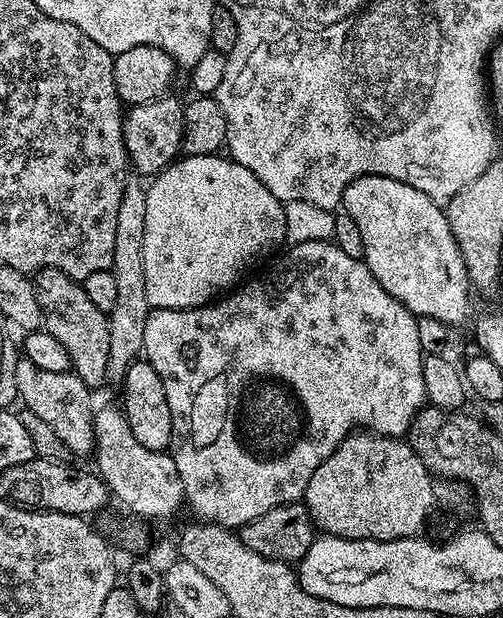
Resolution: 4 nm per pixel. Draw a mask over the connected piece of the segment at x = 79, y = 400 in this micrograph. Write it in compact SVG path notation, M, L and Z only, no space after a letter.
M25 358L16 362L16 390L18 400L24 405L25 411L36 414L60 437L60 442L68 446L68 450L75 457L89 457L94 451L94 413L96 403L92 397L92 390L75 376L73 371L57 372L56 370L40 370Z

